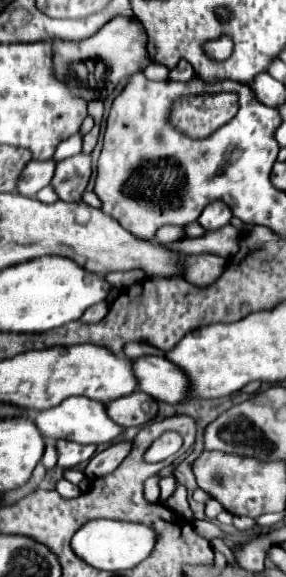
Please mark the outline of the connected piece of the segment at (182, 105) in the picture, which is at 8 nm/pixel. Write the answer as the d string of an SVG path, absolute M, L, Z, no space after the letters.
M235 94L183 96L173 100L169 122L189 138L205 138L229 122L239 110Z

